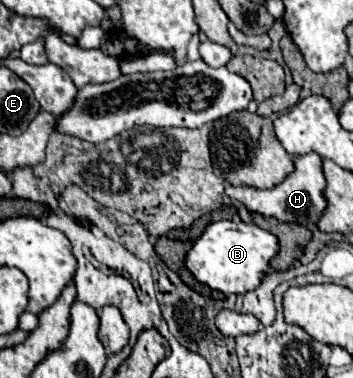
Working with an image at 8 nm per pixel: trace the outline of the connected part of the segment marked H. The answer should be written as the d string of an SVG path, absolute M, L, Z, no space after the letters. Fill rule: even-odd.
M312 152L308 156L296 156L294 166L296 166L296 170L292 172L292 176L288 176L282 184L278 184L272 190L226 186L226 194L232 200L238 200L240 204L244 204L250 212L260 212L262 216L272 216L280 222L294 222L294 224L302 224L306 228L312 228L312 226L316 226L316 222L320 220L322 212L328 206L328 202L324 198L326 178L322 174L322 160L320 160L320 156L316 156Z

